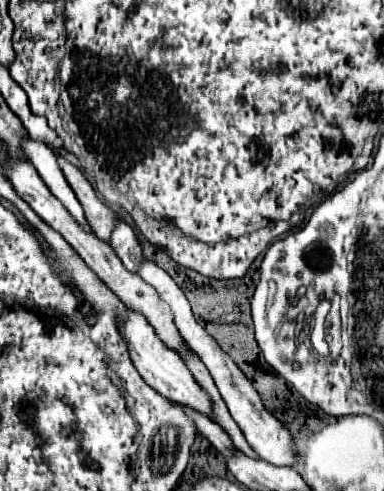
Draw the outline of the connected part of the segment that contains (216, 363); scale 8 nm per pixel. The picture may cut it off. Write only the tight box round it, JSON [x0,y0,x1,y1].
[140,258,296,466]

